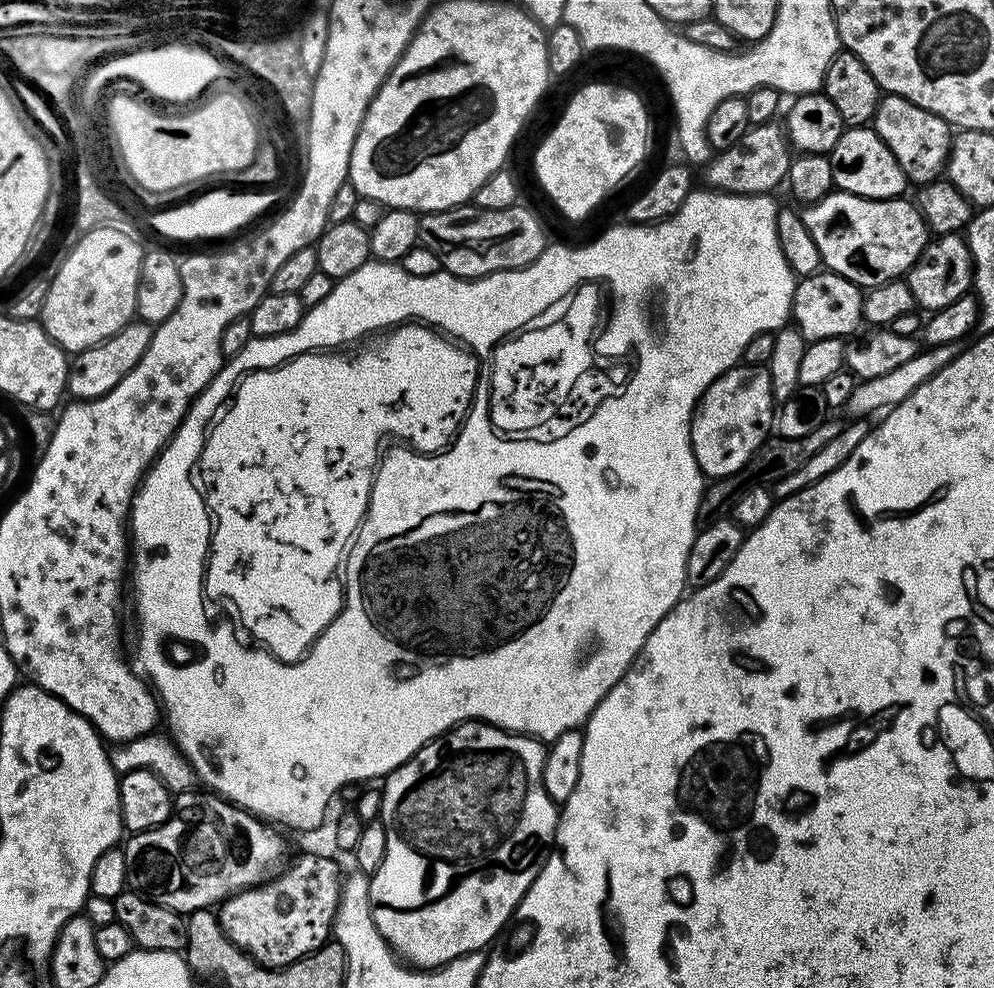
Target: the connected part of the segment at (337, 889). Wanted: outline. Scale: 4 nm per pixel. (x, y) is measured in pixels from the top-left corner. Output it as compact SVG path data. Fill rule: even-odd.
M300 856L293 862L292 868L286 868L257 887L235 892L218 908L220 928L228 935L232 945L247 952L257 964L263 964L265 968L285 968L287 964L301 960L303 956L309 956L329 943L340 905L342 871L330 857Z

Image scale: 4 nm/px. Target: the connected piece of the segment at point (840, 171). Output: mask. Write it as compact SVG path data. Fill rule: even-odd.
M849 127L838 138L830 153L832 183L839 191L865 196L871 200L895 200L903 197L906 177L902 166L886 146L886 142L871 127Z

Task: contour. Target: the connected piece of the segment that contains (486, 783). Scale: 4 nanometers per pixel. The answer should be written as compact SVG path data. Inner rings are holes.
M465 722L447 729L442 736L429 739L428 743L421 745L421 748L414 753L411 759L406 760L402 766L395 768L383 781L379 819L383 821L385 826L385 854L376 871L371 873L368 882L368 901L372 907L374 925L377 926L382 938L385 939L397 957L403 958L409 965L420 970L442 968L460 956L468 956L472 952L487 949L496 937L503 933L506 925L513 919L516 907L522 902L526 890L532 885L534 878L538 878L538 874L542 870L545 857L536 855L540 851L543 853L556 838L558 804L546 794L546 786L544 785L545 755L545 745L533 737L521 736L495 726L481 726L476 722ZM512 772L524 774L522 798L514 796L516 778L512 776Z

